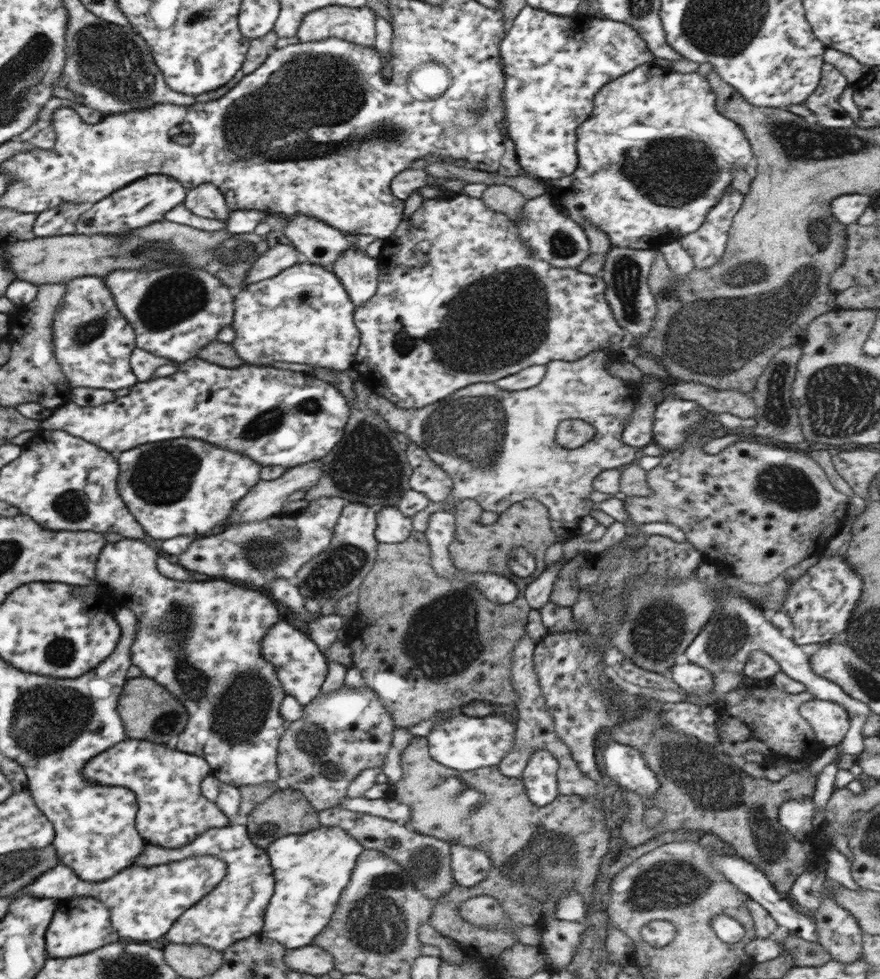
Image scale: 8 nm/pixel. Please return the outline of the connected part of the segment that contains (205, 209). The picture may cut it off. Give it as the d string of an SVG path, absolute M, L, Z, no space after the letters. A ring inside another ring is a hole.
M214 184L187 190L187 198L183 204L190 212L206 218L227 221L230 216L231 210L228 210L224 195Z

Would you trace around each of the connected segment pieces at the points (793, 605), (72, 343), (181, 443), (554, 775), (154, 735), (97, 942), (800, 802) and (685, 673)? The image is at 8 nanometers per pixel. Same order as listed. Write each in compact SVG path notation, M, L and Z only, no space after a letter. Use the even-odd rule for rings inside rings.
M835 554L827 558L822 556L814 566L808 568L808 572L793 583L785 604L783 612L792 620L789 635L795 644L808 645L814 643L826 643L835 639L846 630L852 613L852 608L860 596L862 582L860 578L848 568L845 556Z
M82 276L65 285L72 286L72 294L68 294L64 310L60 310L60 322L56 322L56 342L60 342L60 362L64 362L64 374L72 383L72 388L84 386L115 391L138 384L134 368L131 366L131 354L137 347L138 334L119 310L115 296L108 290L104 277Z
M197 438L148 443L116 455L124 466L120 494L148 536L167 541L180 536L206 537L222 526L260 480L262 466L252 457Z
M544 749L530 750L528 764L521 774L527 796L536 806L546 806L558 796L558 759Z
M148 677L127 679L122 694L118 696L118 715L126 729L126 738L155 743L172 744L189 722L189 712L164 685Z
M88 896L60 900L59 909L51 921L48 932L48 956L66 958L66 956L82 955L86 952L116 942L120 938L119 931L112 928L111 910L100 899Z
M812 796L800 799L790 799L780 805L778 820L784 828L788 829L796 840L804 843L815 830L813 825L815 802Z
M686 662L685 664L677 664L669 667L672 680L680 686L680 688L688 691L694 696L710 695L712 687L714 687L714 678L709 669L698 664Z

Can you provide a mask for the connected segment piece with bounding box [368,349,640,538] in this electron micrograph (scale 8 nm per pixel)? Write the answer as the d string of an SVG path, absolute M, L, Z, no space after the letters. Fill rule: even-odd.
M598 349L574 362L548 362L542 381L524 390L507 391L493 382L477 382L443 398L444 402L438 401L424 408L410 410L396 408L389 401L380 402L377 395L370 392L368 405L372 409L379 408L380 414L393 431L406 434L409 440L424 449L428 457L450 475L452 496L446 503L452 499L473 499L483 510L501 514L514 503L538 499L549 510L554 533L570 538L577 533L581 518L589 515L590 510L596 507L596 503L590 499L590 493L594 491L594 477L603 470L623 468L637 462L638 448L626 446L622 442L622 433L625 429L624 419L629 420L634 412L640 390L636 384L614 378L608 373L610 362L618 362L619 359L617 350ZM568 418L578 418L592 424L597 432L596 438L574 449L556 443L556 428L562 420Z

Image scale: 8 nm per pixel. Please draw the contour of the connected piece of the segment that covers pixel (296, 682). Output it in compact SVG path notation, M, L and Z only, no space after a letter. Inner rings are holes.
M279 621L266 632L261 652L263 658L276 667L276 675L280 679L282 689L287 695L296 698L301 705L310 704L321 692L321 686L328 674L327 659L306 633L286 621Z

